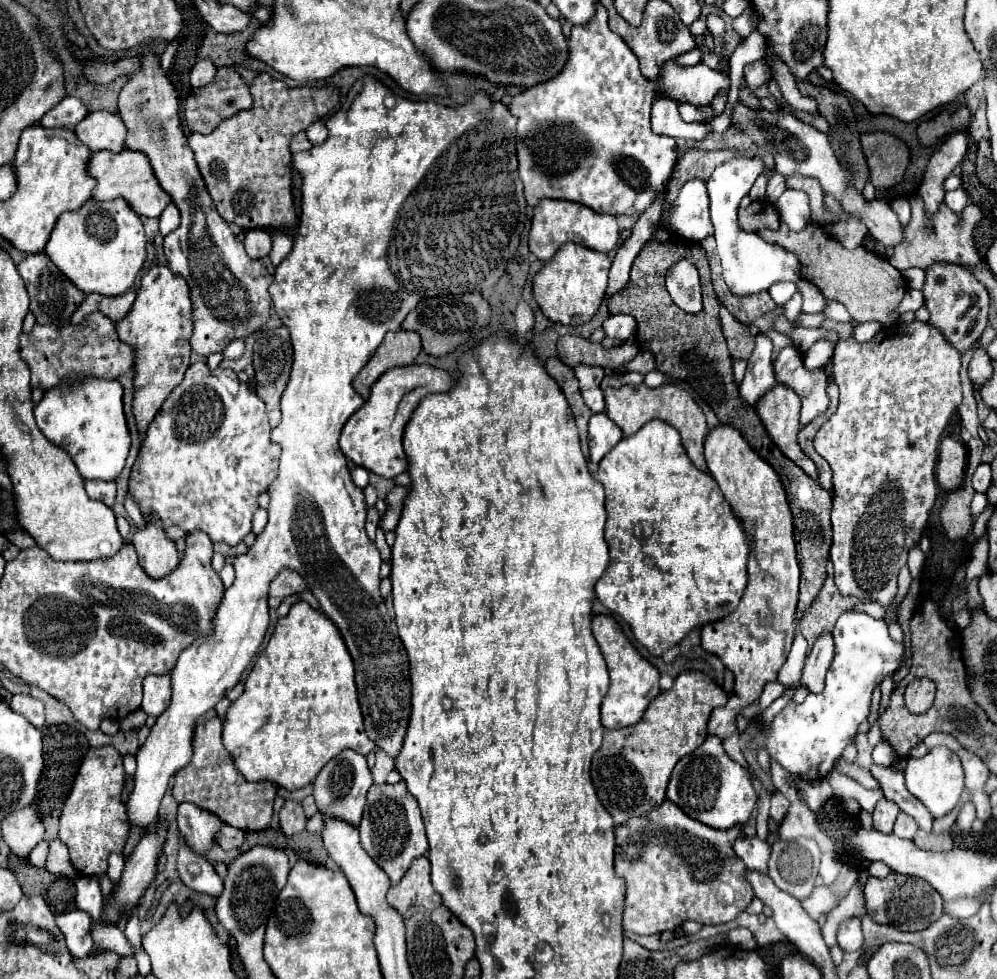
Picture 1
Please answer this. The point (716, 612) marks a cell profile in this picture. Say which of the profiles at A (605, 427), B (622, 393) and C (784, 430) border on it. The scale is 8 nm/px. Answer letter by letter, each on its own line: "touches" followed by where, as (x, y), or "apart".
A: touches (608, 451)
B: touches (680, 438)
C: apart

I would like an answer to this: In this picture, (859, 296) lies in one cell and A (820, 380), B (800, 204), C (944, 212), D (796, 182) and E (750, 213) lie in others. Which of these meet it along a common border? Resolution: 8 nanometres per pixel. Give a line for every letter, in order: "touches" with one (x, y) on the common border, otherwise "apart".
A: apart
B: touches (794, 229)
C: touches (893, 266)
D: touches (817, 222)
E: touches (769, 228)

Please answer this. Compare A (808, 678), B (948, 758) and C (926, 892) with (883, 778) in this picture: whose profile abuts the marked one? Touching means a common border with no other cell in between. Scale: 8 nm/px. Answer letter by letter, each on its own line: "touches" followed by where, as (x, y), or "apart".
A: apart
B: touches (916, 797)
C: apart

